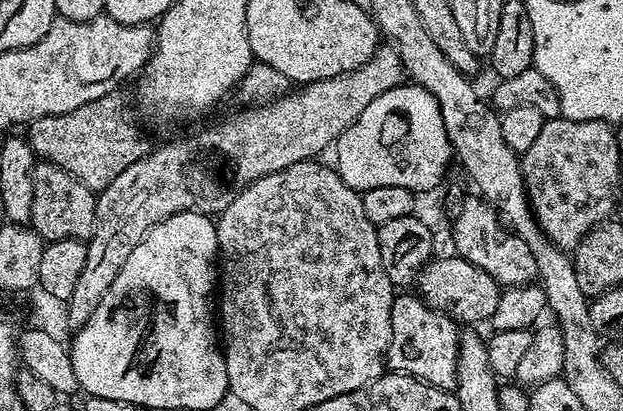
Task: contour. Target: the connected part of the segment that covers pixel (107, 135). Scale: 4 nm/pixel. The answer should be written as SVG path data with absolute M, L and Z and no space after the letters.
M120 94L103 96L94 102L86 102L86 106L78 106L78 110L70 110L66 114L38 118L27 125L26 135L30 146L41 161L57 164L62 170L66 170L72 176L77 176L84 185L93 192L100 193L126 166L138 162L141 156L148 155L150 144L140 140L140 132L132 125L128 112L124 109L124 100Z

